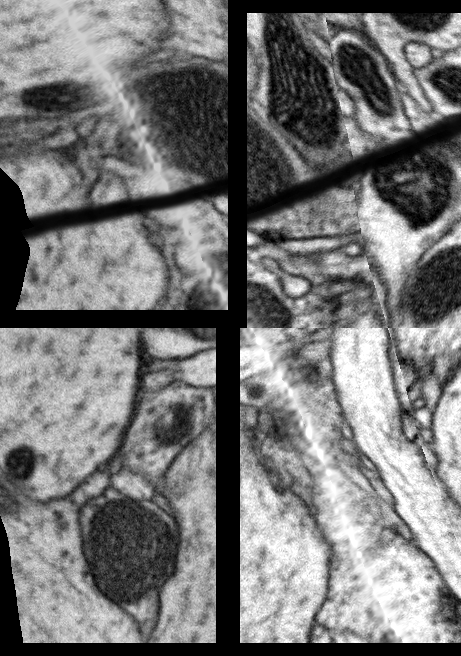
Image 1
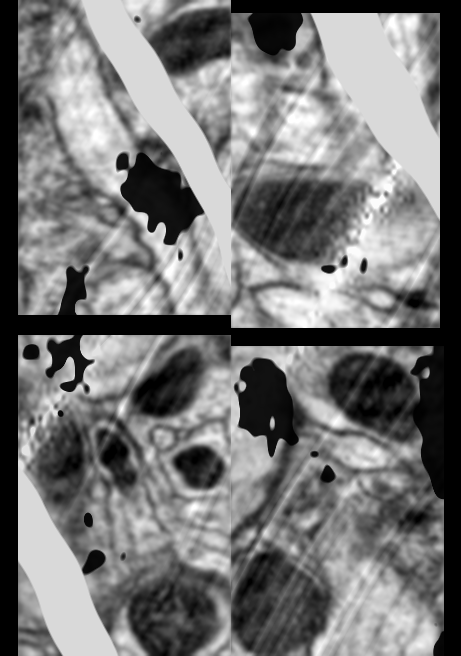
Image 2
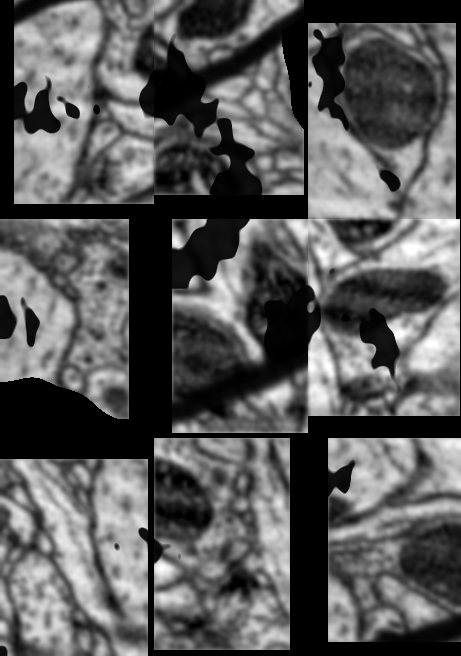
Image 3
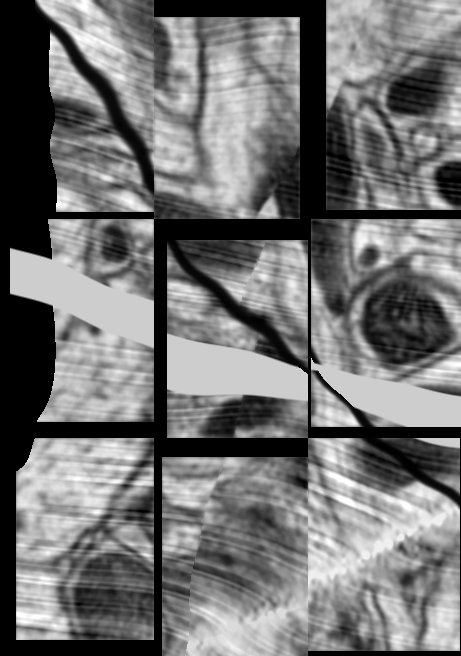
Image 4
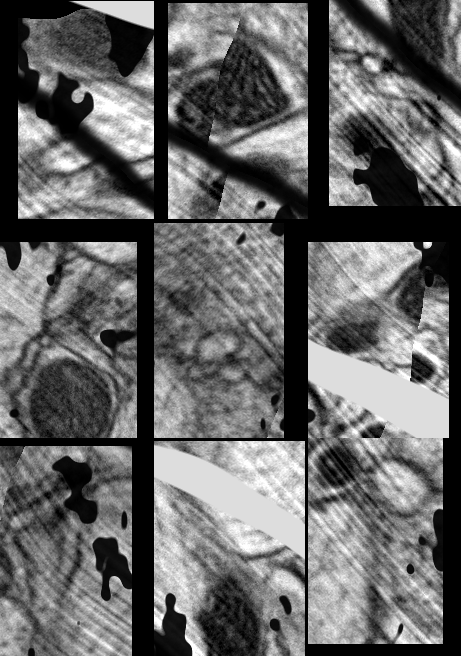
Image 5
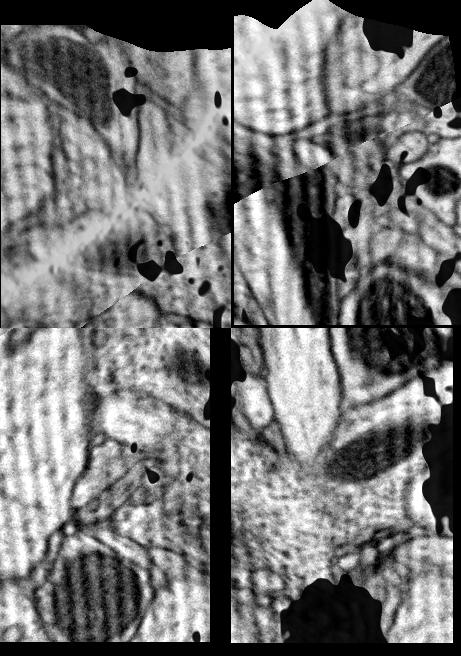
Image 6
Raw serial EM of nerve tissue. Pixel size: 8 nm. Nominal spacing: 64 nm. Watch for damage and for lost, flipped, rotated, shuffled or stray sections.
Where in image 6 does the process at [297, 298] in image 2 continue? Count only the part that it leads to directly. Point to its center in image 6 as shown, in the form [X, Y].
[130, 319]

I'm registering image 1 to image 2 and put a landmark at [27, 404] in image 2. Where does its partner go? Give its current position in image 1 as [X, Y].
[286, 28]

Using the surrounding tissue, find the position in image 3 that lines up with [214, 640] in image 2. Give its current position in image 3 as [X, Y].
[392, 227]

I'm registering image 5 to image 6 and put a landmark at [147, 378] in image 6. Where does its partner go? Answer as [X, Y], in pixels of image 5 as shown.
[432, 595]

